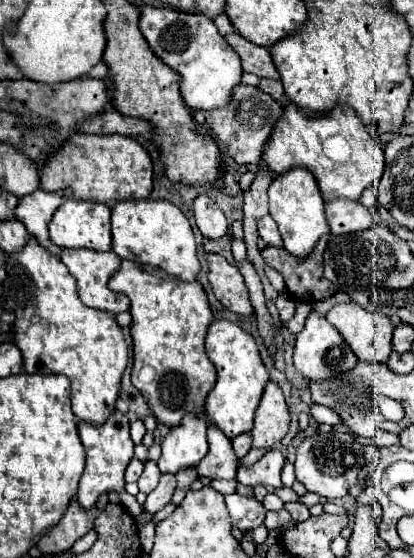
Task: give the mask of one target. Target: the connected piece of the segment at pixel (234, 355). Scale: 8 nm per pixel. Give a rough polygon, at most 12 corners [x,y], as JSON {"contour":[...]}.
{"contour":[[213,321],[207,357],[219,375],[207,417],[233,439],[251,431],[269,383],[255,339]]}

